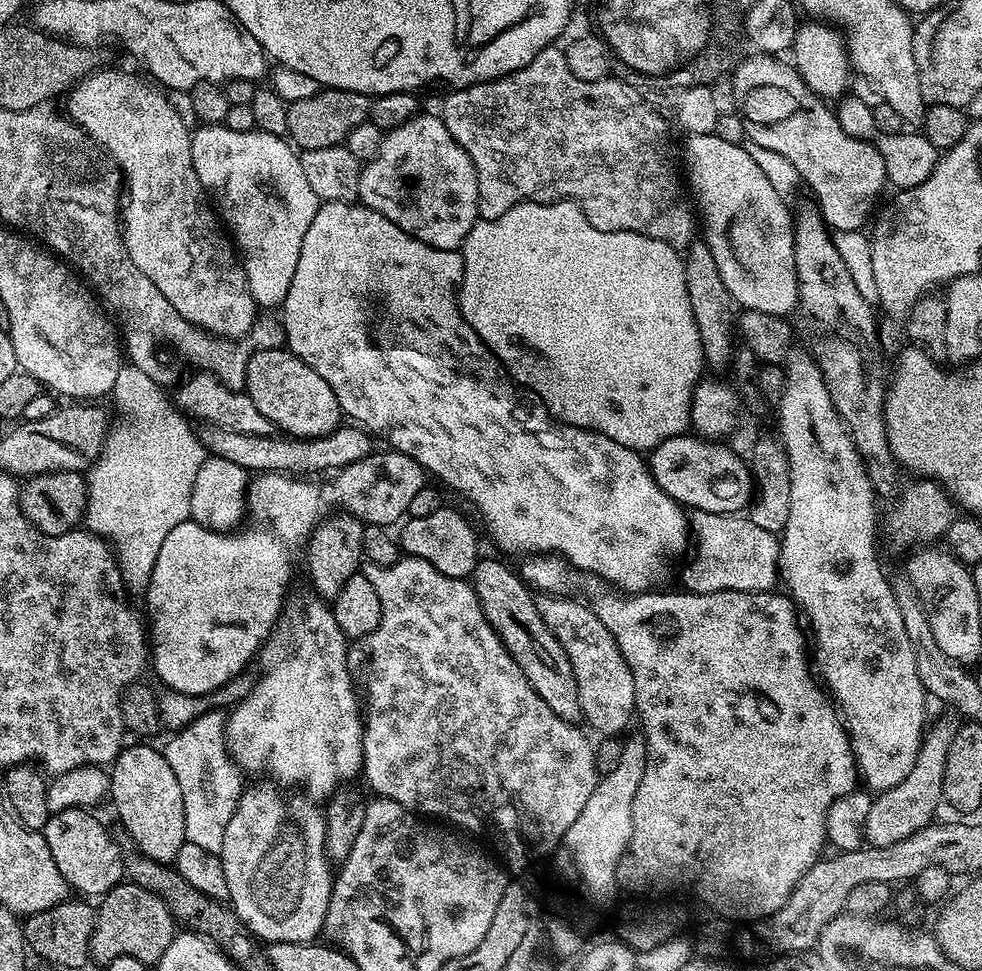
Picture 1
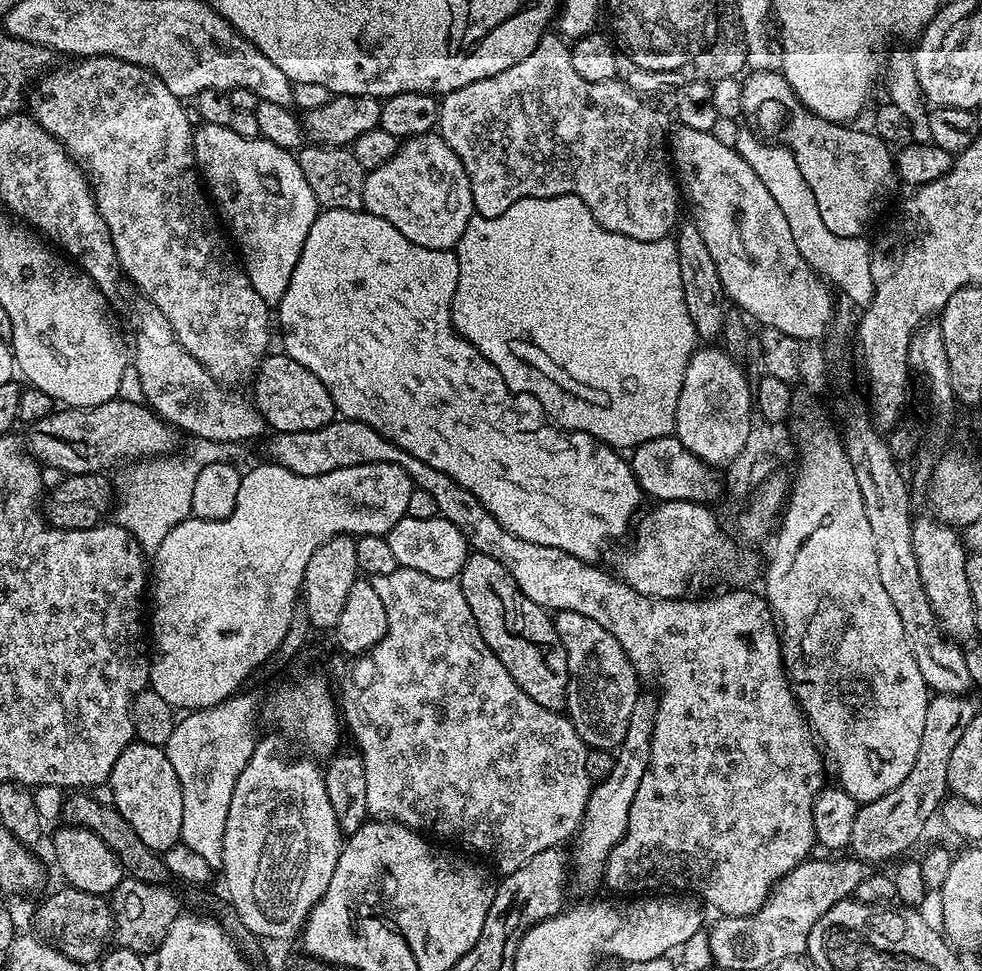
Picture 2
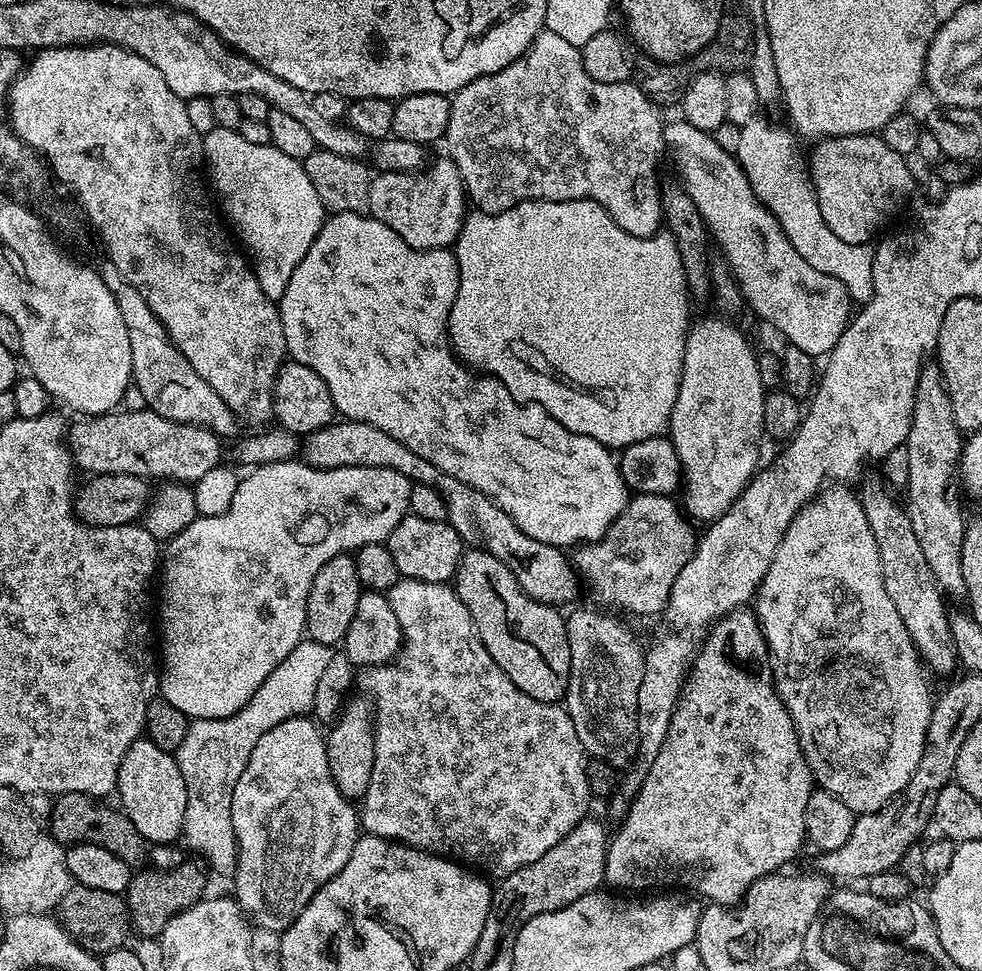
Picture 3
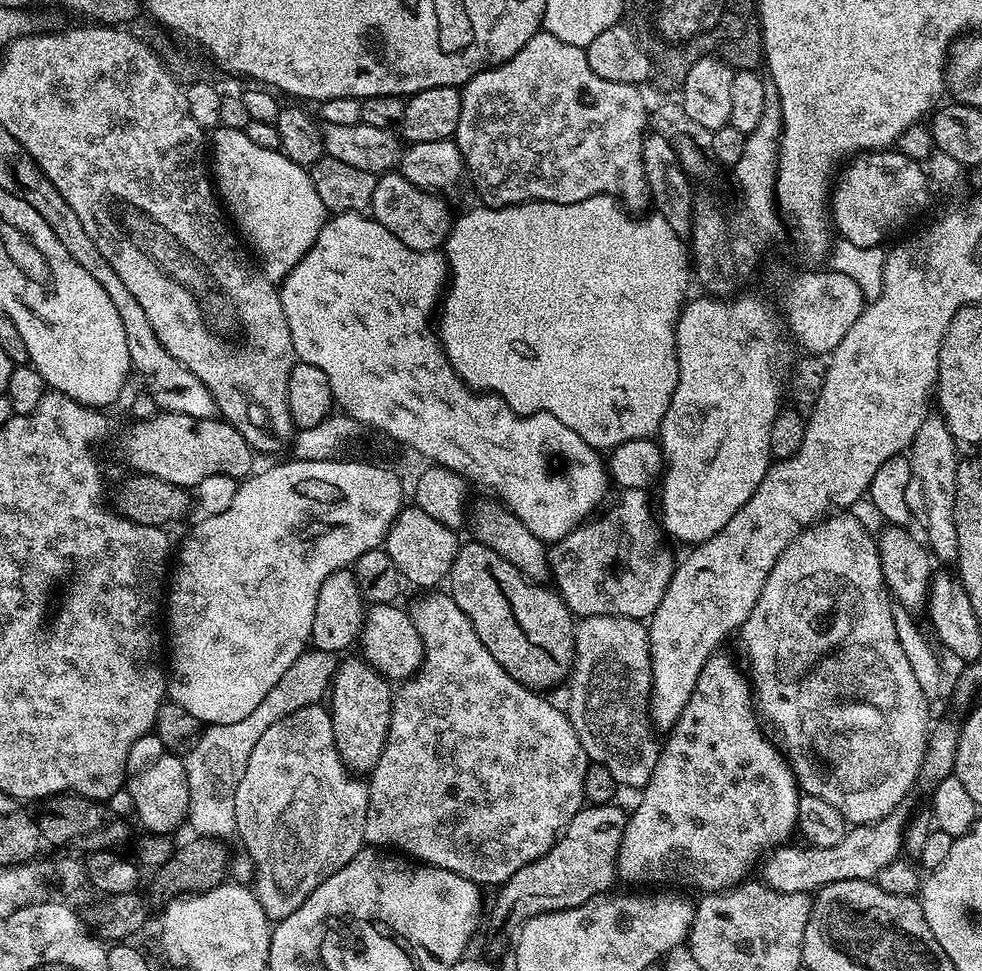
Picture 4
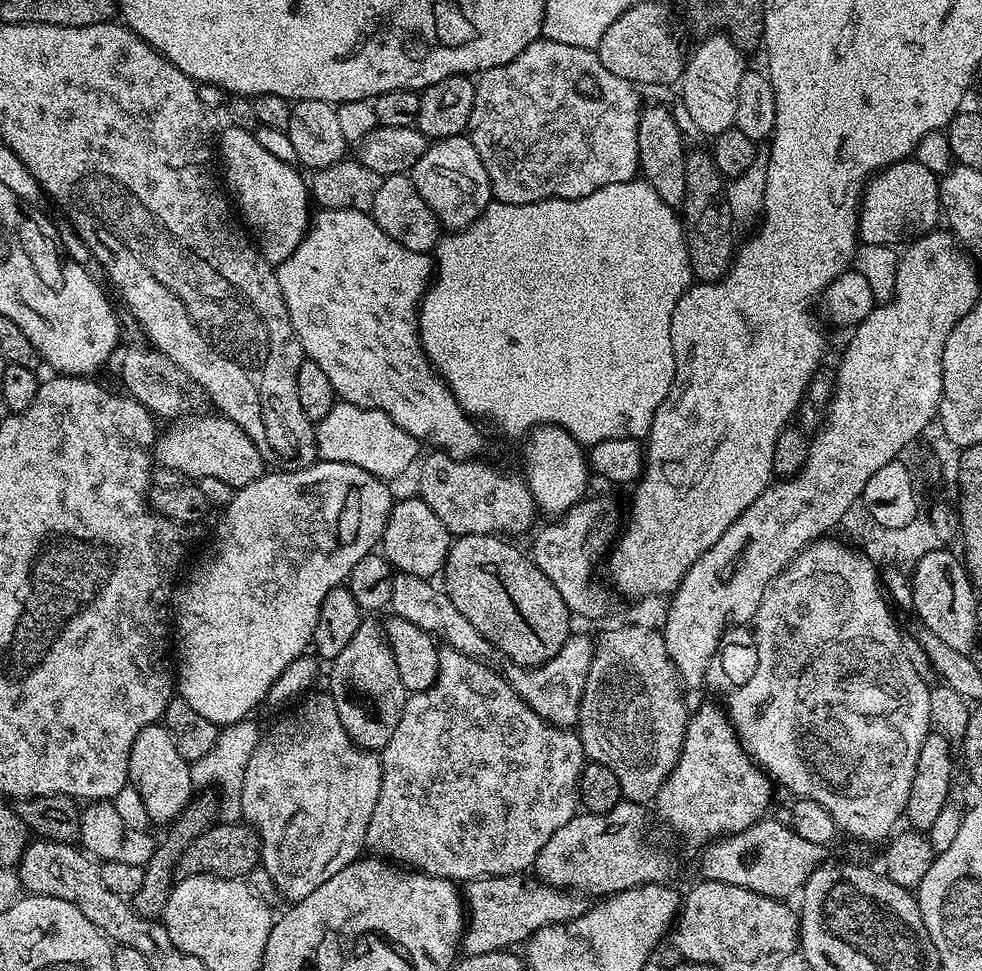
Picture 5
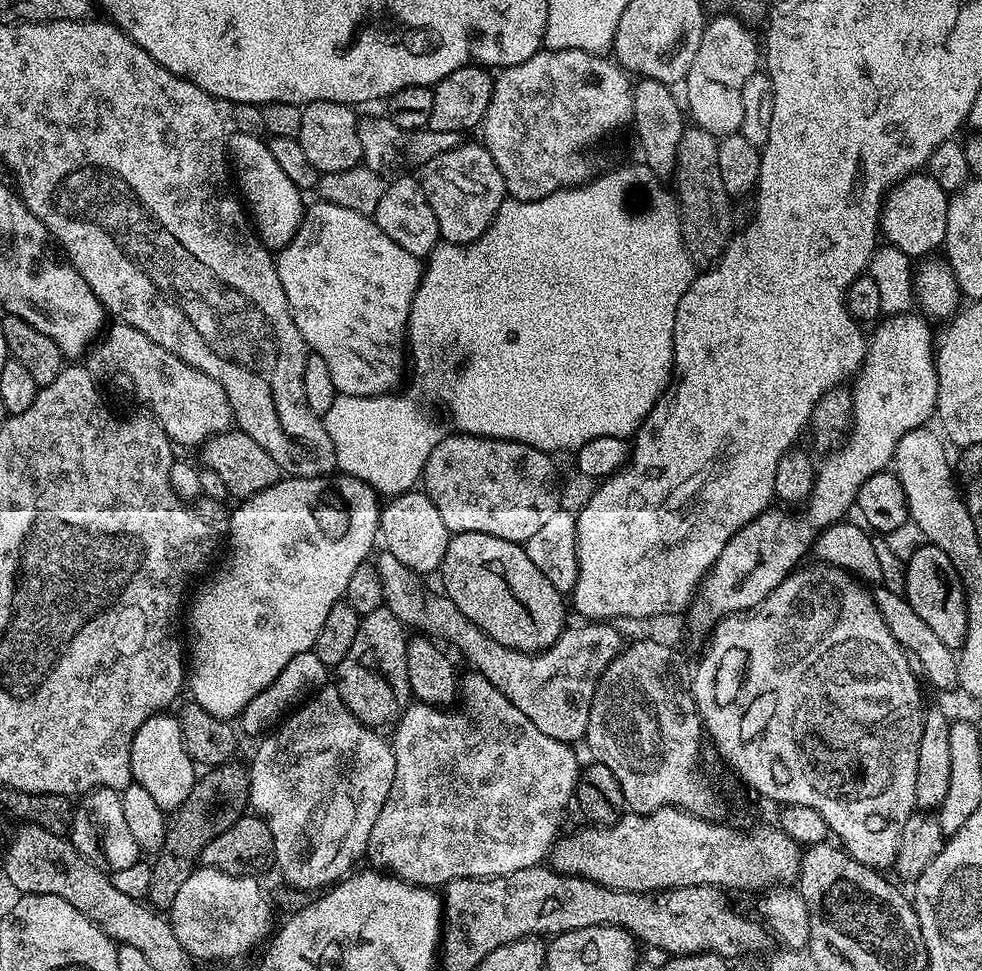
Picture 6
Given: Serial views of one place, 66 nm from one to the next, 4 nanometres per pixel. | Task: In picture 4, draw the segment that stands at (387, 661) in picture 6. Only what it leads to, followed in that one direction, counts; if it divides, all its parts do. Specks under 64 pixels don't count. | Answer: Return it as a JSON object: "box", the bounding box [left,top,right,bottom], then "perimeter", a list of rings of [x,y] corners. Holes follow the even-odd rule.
{"box":[330,658,394,774],"perimeter":[[[348,658],[339,661],[330,685],[334,746],[349,772],[368,774],[378,762],[378,758],[382,758],[382,750],[390,730],[394,688],[388,677],[367,664],[363,658],[346,659]]]}

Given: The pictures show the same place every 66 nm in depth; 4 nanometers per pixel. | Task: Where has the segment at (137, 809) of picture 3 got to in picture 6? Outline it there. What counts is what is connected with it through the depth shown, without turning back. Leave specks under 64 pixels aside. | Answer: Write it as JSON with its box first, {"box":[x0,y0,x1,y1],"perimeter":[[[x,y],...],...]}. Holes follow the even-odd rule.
{"box":[130,714,198,814],"perimeter":[[[157,714],[151,716],[146,722],[142,722],[142,726],[138,730],[138,734],[134,734],[134,742],[130,746],[130,770],[133,781],[140,784],[165,813],[171,814],[176,811],[178,806],[182,806],[182,802],[186,802],[190,790],[197,782],[198,768],[184,745],[179,719],[175,715],[168,715]]]}

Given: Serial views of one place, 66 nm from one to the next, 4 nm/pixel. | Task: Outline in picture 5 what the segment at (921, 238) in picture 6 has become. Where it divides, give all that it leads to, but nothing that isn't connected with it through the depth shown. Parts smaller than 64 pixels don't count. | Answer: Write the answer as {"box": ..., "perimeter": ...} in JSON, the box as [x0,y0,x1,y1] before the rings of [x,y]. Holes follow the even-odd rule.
{"box":[858,158,942,246],"perimeter":[[[915,158],[900,160],[891,164],[888,168],[882,168],[864,186],[862,203],[859,207],[860,222],[858,236],[864,244],[886,244],[889,246],[899,245],[899,240],[911,241],[913,238],[925,235],[941,223],[942,213],[940,210],[940,182],[937,173],[926,170]]]}

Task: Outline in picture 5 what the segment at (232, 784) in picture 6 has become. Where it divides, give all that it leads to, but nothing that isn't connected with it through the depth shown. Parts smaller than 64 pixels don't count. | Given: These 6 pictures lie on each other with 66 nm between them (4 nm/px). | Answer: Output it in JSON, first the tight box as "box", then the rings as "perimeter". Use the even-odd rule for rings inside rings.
{"box":[130,796,218,920],"perimeter":[[[200,796],[188,801],[188,806],[180,811],[179,816],[167,825],[168,832],[163,837],[159,837],[156,850],[154,852],[154,860],[144,865],[144,877],[142,878],[142,890],[138,890],[138,894],[130,897],[130,903],[138,914],[142,914],[142,918],[150,918],[151,920],[160,920],[166,910],[166,902],[172,893],[174,877],[177,875],[180,867],[180,859],[182,854],[186,854],[186,846],[190,846],[190,842],[194,842],[194,838],[198,838],[208,828],[218,820],[218,802],[213,796]]]}

